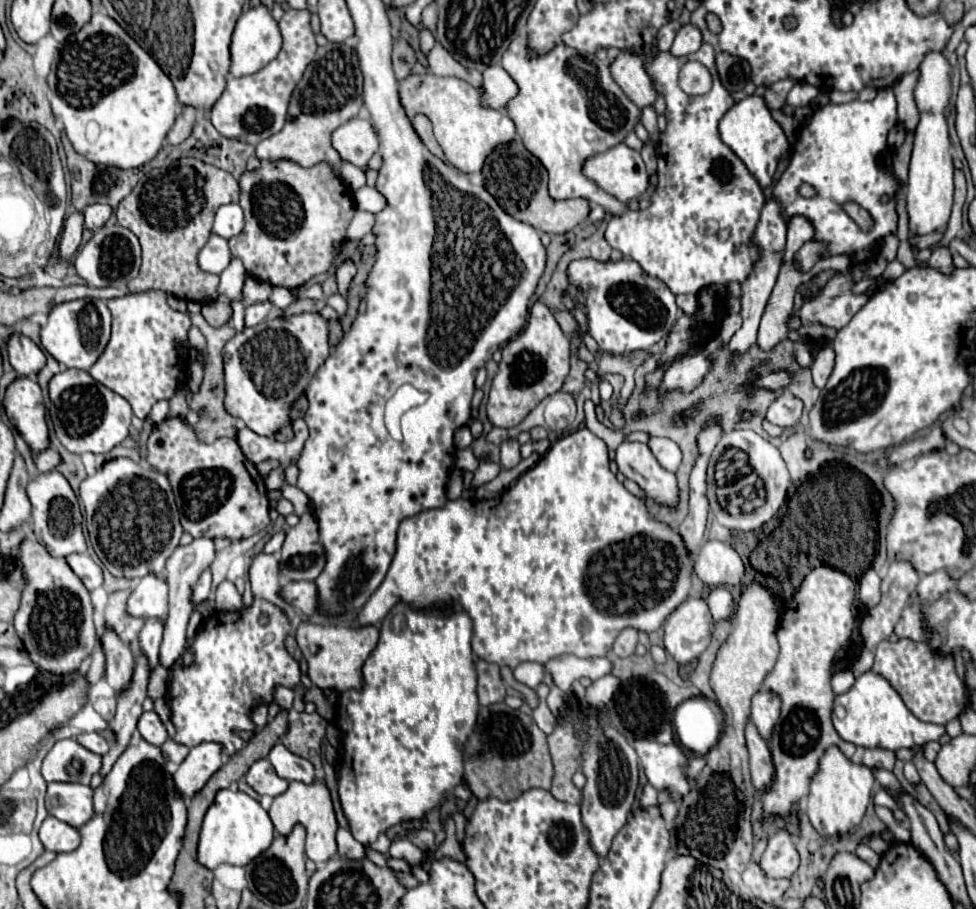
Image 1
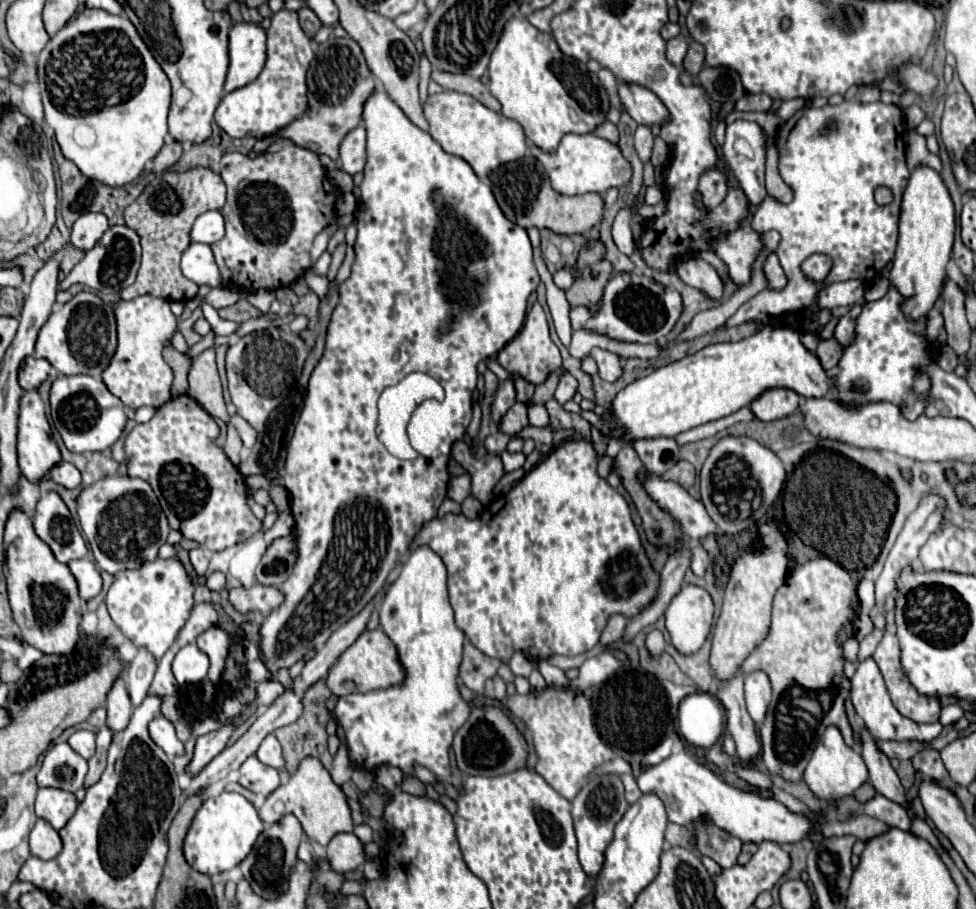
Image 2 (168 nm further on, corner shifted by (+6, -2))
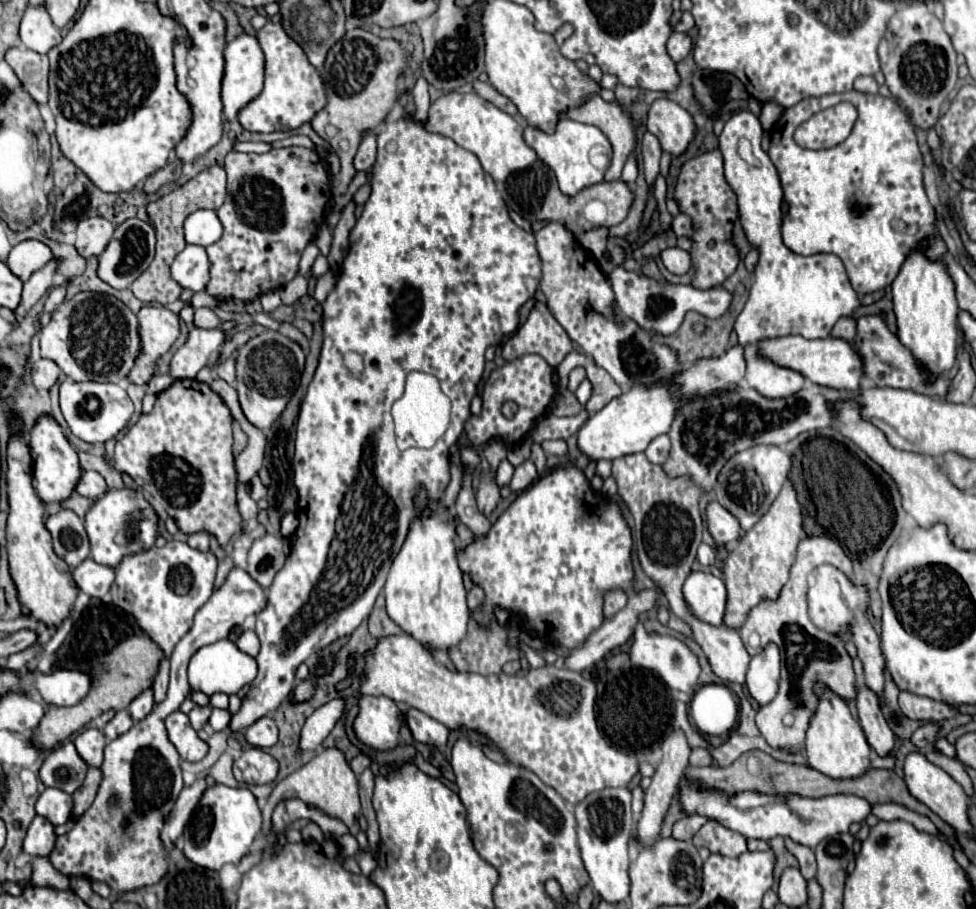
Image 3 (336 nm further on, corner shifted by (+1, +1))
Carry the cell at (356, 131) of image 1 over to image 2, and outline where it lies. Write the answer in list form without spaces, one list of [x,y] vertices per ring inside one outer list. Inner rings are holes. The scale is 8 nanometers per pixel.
[[[354,127],[340,143],[340,169],[354,175],[364,169],[366,163],[366,129]]]

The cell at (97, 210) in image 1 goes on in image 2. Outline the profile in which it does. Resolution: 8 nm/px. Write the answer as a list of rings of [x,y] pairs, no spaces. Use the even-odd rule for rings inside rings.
[[[84,213],[76,219],[72,225],[70,241],[82,251],[92,249],[96,241],[102,237],[102,233],[108,229],[108,219],[104,213]]]

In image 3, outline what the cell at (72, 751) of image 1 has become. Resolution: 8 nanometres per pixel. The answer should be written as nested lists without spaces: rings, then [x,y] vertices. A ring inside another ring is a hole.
[[[67,740],[47,754],[45,762],[39,768],[39,778],[45,786],[73,794],[83,784],[87,770],[89,768],[85,762],[81,762],[81,756],[77,754],[73,742]]]

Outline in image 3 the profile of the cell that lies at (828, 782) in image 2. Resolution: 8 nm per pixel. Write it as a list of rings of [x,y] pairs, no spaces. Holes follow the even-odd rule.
[[[815,682],[813,690],[817,696],[817,710],[809,722],[807,740],[805,740],[809,766],[813,766],[815,770],[821,770],[831,778],[851,778],[851,776],[865,774],[869,770],[871,746],[865,738],[865,732],[859,720],[851,714],[847,702],[833,690],[829,690],[825,684]]]

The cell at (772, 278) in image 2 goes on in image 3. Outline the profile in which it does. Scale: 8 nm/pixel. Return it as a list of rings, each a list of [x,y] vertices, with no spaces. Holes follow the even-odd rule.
[[[749,110],[733,114],[725,122],[723,132],[719,134],[719,150],[725,162],[725,178],[731,190],[737,194],[739,222],[751,246],[759,252],[759,260],[755,264],[755,274],[753,274],[753,286],[749,290],[745,308],[735,320],[735,332],[745,352],[747,384],[757,392],[765,394],[767,398],[787,398],[789,394],[801,390],[801,386],[805,384],[805,376],[799,374],[797,370],[781,368],[773,360],[765,358],[759,352],[759,342],[789,334],[801,334],[807,339],[827,338],[833,330],[833,324],[841,316],[853,314],[861,306],[861,300],[853,290],[853,286],[849,284],[843,262],[835,254],[801,256],[791,252],[783,244],[781,240],[783,188],[773,162],[761,150],[761,138],[763,138],[763,128],[759,124],[759,118]],[[741,138],[747,138],[751,142],[751,150],[757,164],[749,164],[739,156]],[[799,298],[805,298],[803,304]]]

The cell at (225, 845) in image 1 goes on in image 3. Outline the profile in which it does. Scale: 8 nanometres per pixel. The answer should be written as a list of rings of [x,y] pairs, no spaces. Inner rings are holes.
[[[215,784],[203,792],[195,806],[187,824],[187,836],[181,838],[181,850],[193,864],[209,870],[221,870],[225,864],[239,864],[239,860],[249,852],[259,830],[261,810],[251,790]]]

